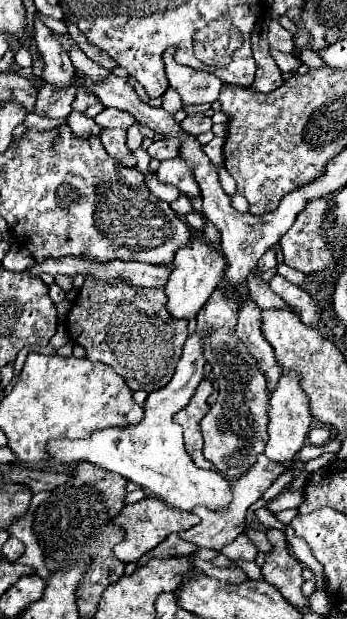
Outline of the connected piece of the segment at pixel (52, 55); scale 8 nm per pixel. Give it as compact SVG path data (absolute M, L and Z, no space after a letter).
M35 17L35 41L45 61L43 81L51 83L55 91L63 91L63 87L71 87L75 67L69 55L65 53L65 49L51 37L51 29L45 27L37 17Z

